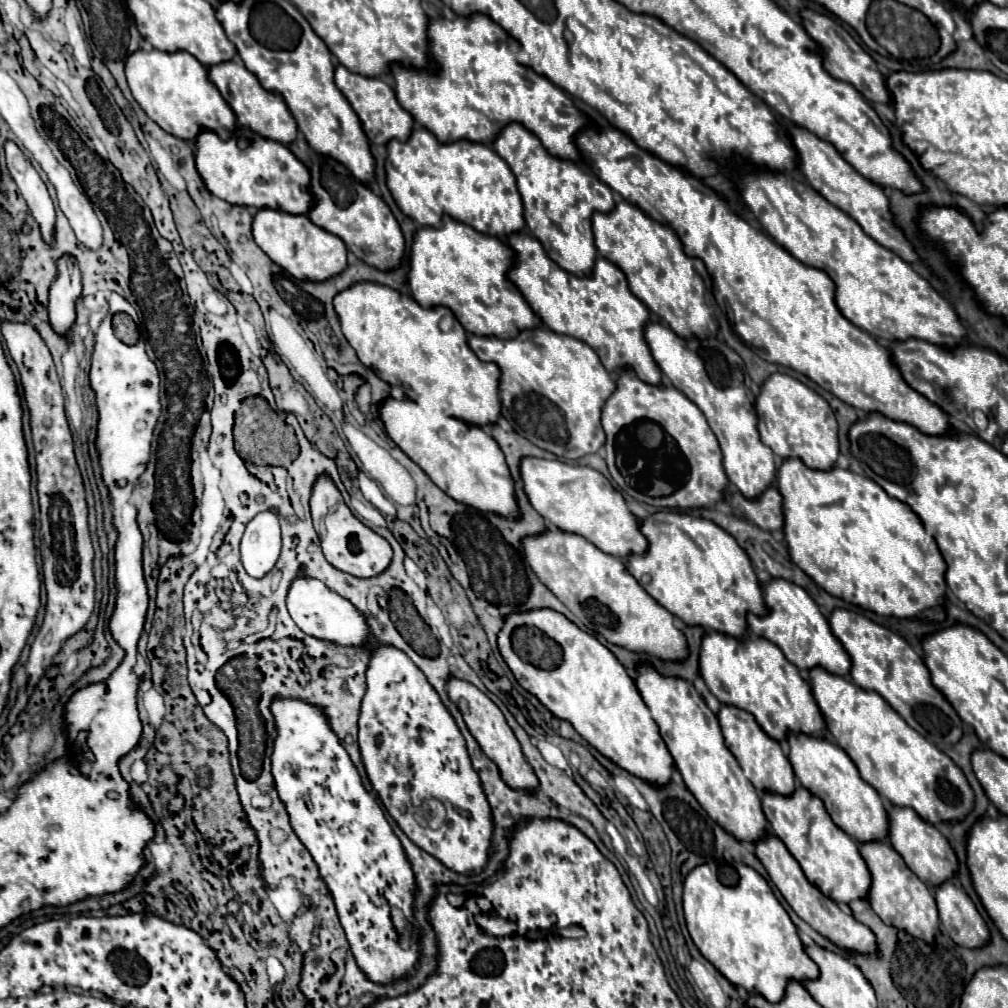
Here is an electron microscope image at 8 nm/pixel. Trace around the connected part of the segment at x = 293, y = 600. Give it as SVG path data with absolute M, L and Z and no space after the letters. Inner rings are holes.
M297 576L291 582L289 594L287 594L287 610L291 618L295 620L295 624L305 634L315 636L315 638L323 638L323 640L343 644L343 646L357 646L367 636L363 614L353 604L349 604L345 598L329 590L323 582L309 578L309 576Z

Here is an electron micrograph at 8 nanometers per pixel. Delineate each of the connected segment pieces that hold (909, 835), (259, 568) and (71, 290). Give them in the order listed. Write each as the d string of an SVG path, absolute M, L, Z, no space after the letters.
M889 806L887 808L887 820L889 820L889 842L893 848L903 856L905 864L931 888L939 886L947 878L951 878L957 870L957 856L953 848L949 846L947 838L927 820L923 820L915 810L901 808L901 806Z
M261 512L249 524L241 540L241 562L249 576L263 578L281 554L281 528L275 512Z
M71 256L59 260L59 276L49 290L49 322L61 338L71 336L77 318L77 300L81 298L81 274Z

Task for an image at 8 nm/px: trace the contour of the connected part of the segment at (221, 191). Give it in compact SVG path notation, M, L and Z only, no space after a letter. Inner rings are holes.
M237 126L229 140L221 140L213 130L201 130L195 138L195 166L207 190L239 206L273 208L289 214L307 214L311 206L309 172L293 152L275 140Z

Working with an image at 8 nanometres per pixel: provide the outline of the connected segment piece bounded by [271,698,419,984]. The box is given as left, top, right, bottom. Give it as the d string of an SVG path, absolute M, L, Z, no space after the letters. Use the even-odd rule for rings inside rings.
M273 698L271 714L277 730L271 754L271 772L275 778L277 794L287 808L293 832L319 866L319 874L335 900L341 926L347 934L351 952L359 968L371 982L379 984L389 984L397 978L413 974L413 966L419 958L417 942L401 948L399 936L389 916L391 908L399 908L401 912L405 912L407 918L411 918L413 906L413 872L399 838L393 834L377 800L363 788L355 764L351 762L347 750L329 726L329 718L325 718L325 710L321 710L321 706L313 706L311 702L305 702L301 698Z

